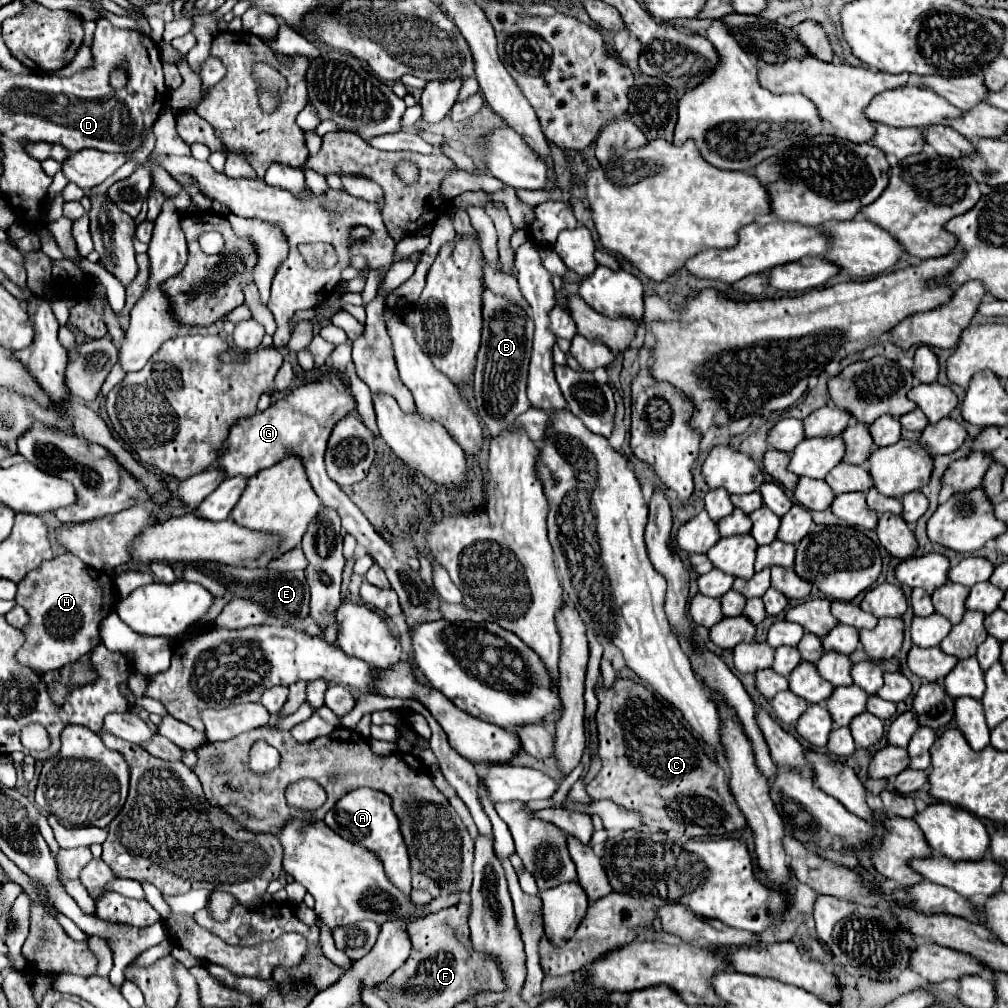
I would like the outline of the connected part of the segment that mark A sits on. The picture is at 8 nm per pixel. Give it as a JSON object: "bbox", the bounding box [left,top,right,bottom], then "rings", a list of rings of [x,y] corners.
{"bbox":[324,789,412,895],"rings":[[[356,789],[352,793],[346,793],[324,817],[326,825],[342,835],[344,839],[358,843],[362,847],[366,847],[370,853],[374,853],[376,857],[380,857],[380,863],[388,875],[388,879],[400,889],[404,891],[404,895],[410,895],[412,887],[410,887],[410,861],[408,861],[408,851],[404,845],[404,839],[400,835],[400,823],[392,811],[392,803],[390,797],[382,791],[374,791],[374,789]]]}

